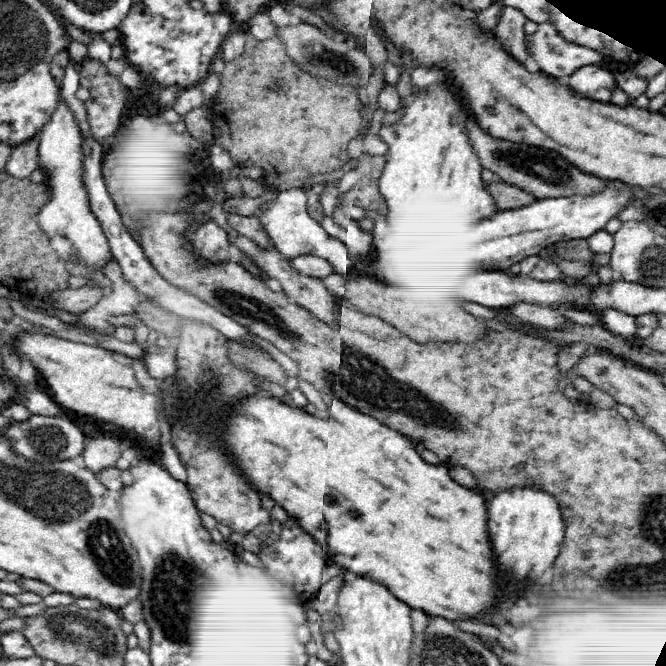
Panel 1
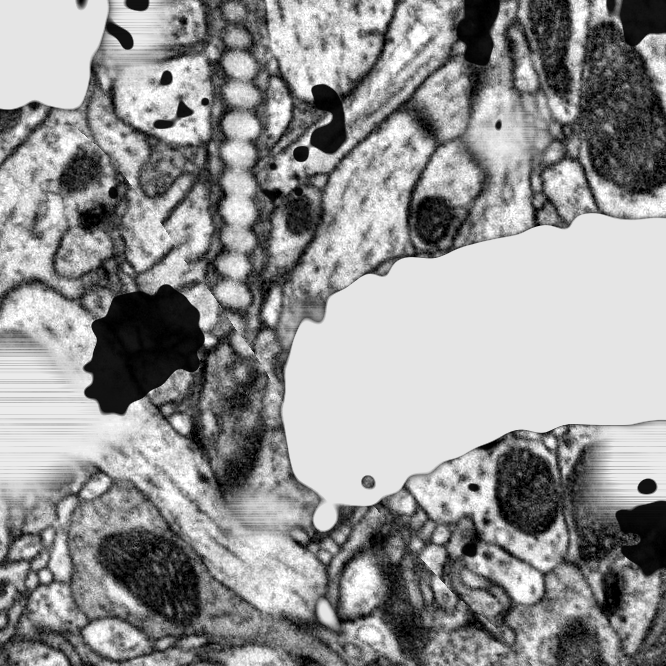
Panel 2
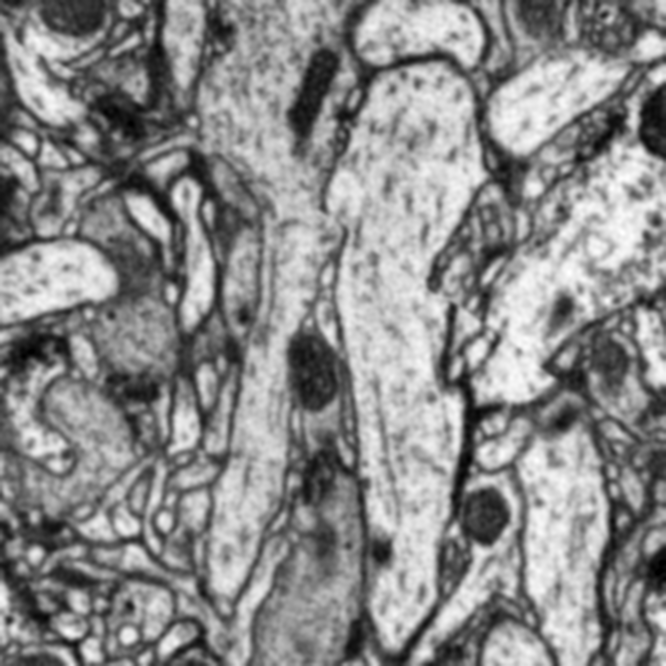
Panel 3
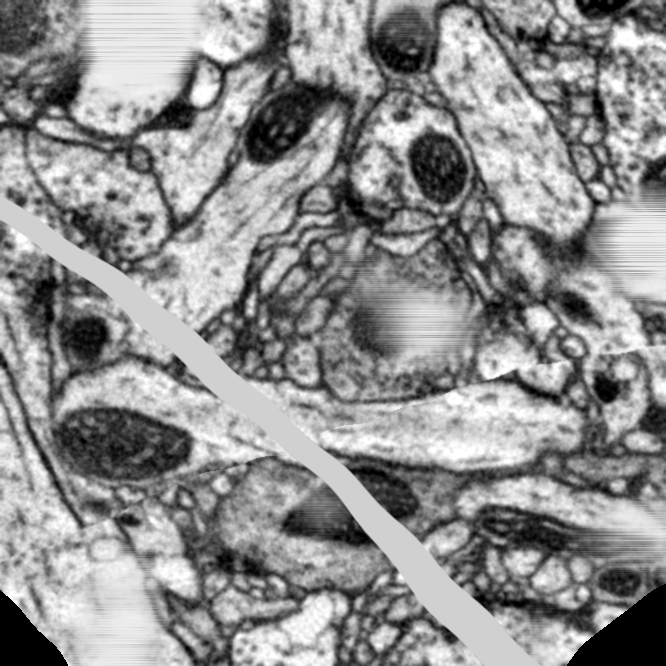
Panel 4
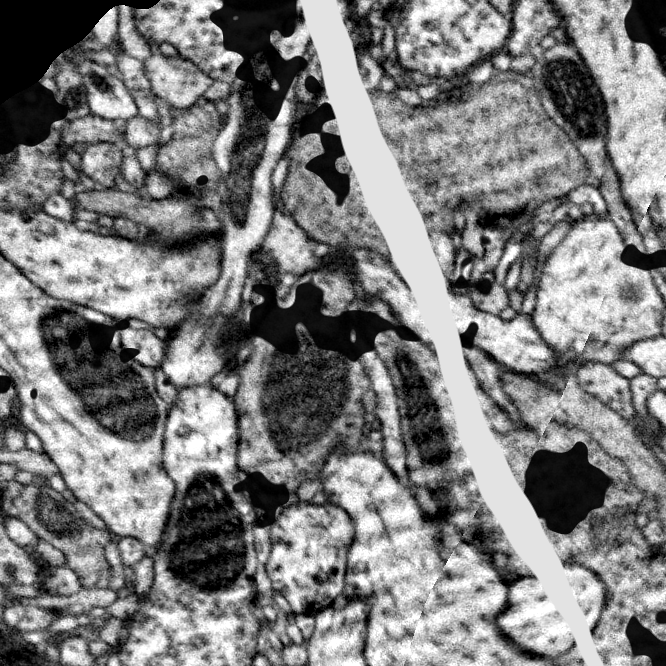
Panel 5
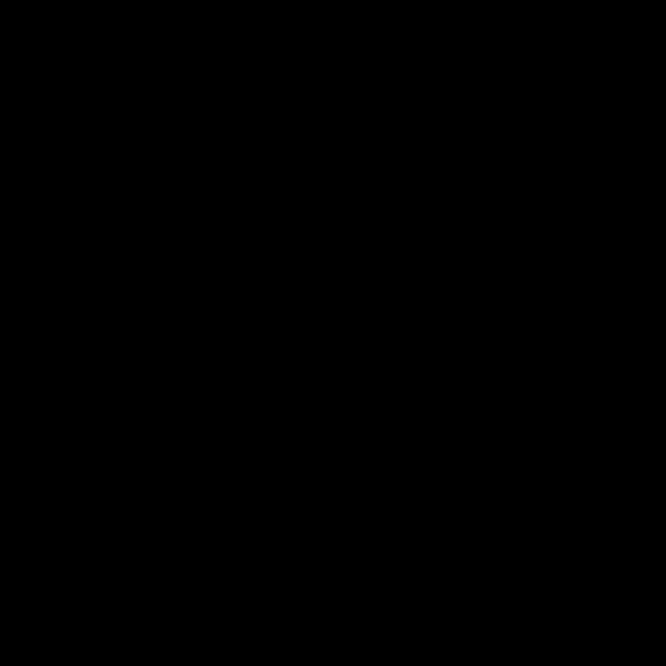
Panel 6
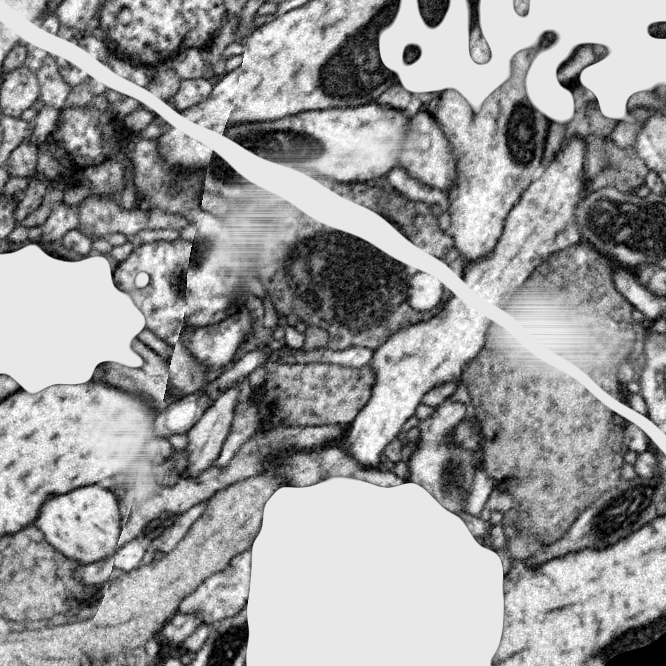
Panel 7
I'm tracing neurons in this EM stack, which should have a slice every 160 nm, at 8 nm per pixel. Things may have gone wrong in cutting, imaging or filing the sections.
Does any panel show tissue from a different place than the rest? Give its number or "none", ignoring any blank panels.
none

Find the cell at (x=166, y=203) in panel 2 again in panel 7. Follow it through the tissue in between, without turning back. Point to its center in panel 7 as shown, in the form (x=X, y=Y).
(x=216, y=599)

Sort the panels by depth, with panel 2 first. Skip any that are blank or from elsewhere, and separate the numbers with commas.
2, 4, 7, 5, 1, 3

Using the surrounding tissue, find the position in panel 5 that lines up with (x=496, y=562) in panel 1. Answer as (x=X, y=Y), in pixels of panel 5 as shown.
(x=478, y=656)

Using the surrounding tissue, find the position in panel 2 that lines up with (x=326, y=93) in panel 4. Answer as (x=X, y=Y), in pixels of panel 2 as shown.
(x=360, y=209)

